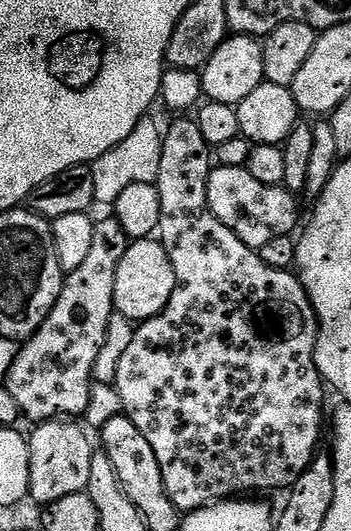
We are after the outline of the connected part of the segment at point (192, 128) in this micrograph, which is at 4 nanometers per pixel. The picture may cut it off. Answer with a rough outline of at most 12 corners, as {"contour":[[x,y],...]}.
{"contour":[[165,126],[176,287],[113,383],[183,514],[289,490],[322,437],[318,316],[212,215]]}

